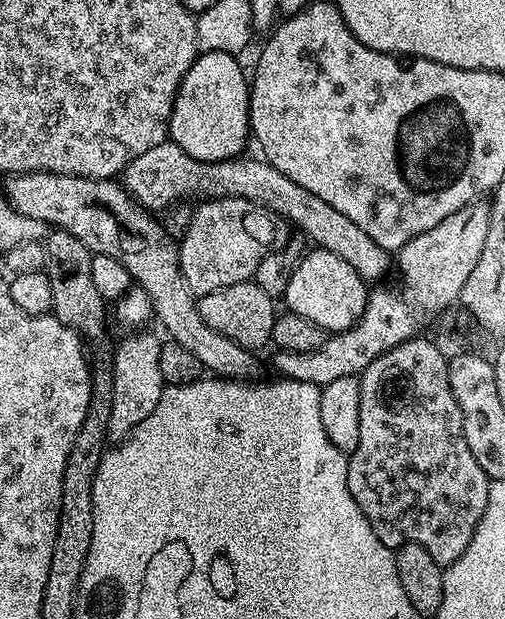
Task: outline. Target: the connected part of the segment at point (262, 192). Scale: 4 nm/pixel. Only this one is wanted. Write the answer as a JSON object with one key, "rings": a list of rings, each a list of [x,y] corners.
{"rings":[[[167,139],[156,147],[148,147],[144,155],[136,155],[136,159],[132,159],[132,163],[128,163],[122,170],[120,181],[134,200],[151,211],[159,211],[181,197],[243,197],[257,205],[266,206],[279,218],[287,217],[308,240],[314,241],[310,243],[319,249],[332,251],[332,255],[340,255],[340,259],[344,259],[348,267],[356,270],[363,281],[378,283],[385,278],[382,276],[389,269],[391,272],[392,257],[388,250],[368,239],[368,235],[360,231],[360,227],[356,227],[348,215],[336,211],[332,203],[324,203],[320,195],[312,195],[312,191],[300,187],[300,183],[292,183],[288,175],[280,175],[280,171],[276,171],[276,167],[269,165],[261,156],[246,156],[239,155],[228,161],[201,161],[192,159],[188,151]]]}

